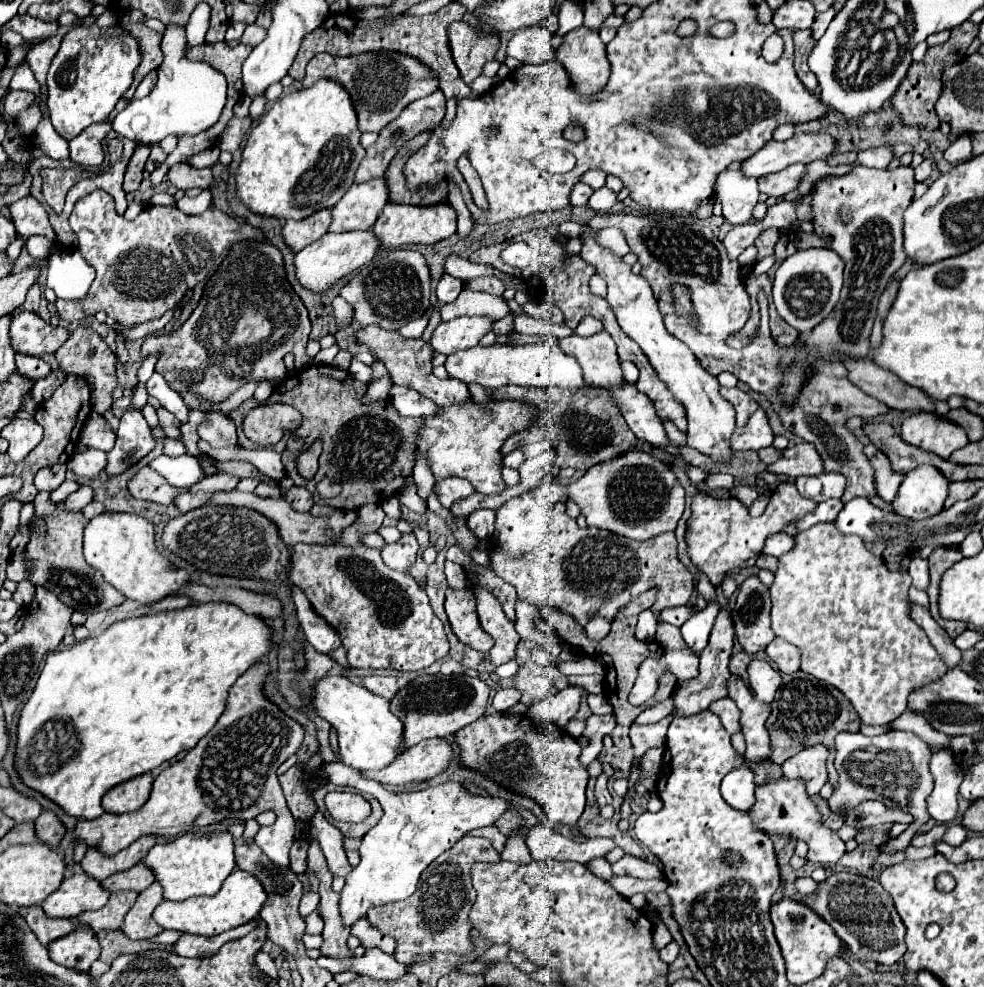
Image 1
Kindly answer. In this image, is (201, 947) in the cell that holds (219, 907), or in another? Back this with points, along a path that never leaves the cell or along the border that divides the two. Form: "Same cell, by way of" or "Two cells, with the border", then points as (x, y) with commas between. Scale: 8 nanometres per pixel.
Two cells, with the border (182, 934), (204, 937), (222, 935), (223, 932), (231, 931), (233, 928), (238, 928), (243, 924), (248, 924), (249, 922), (252, 922), (255, 919)

